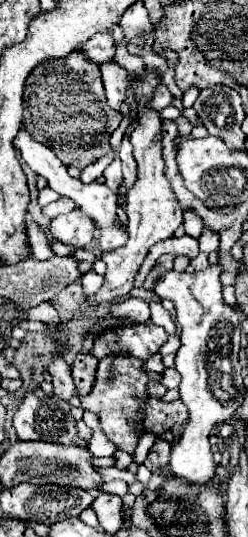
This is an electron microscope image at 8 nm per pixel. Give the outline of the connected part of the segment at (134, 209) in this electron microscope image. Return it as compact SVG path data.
M145 71L141 81L133 83L135 89L135 97L139 103L139 125L135 127L135 131L131 133L129 141L133 145L133 155L137 161L137 179L131 185L129 193L127 193L127 233L129 233L129 241L115 251L107 251L101 255L101 259L107 265L107 273L105 273L105 283L103 287L89 297L91 305L99 305L103 301L113 303L119 297L125 297L131 289L133 289L133 277L137 273L137 269L141 267L145 255L149 253L149 249L157 243L163 241L167 237L171 237L175 233L175 229L183 223L183 211L179 207L179 203L175 201L175 195L169 187L169 181L163 175L163 157L161 157L161 117L155 111L147 111L145 105L147 101L153 97L153 91L159 83L159 77L151 71Z

